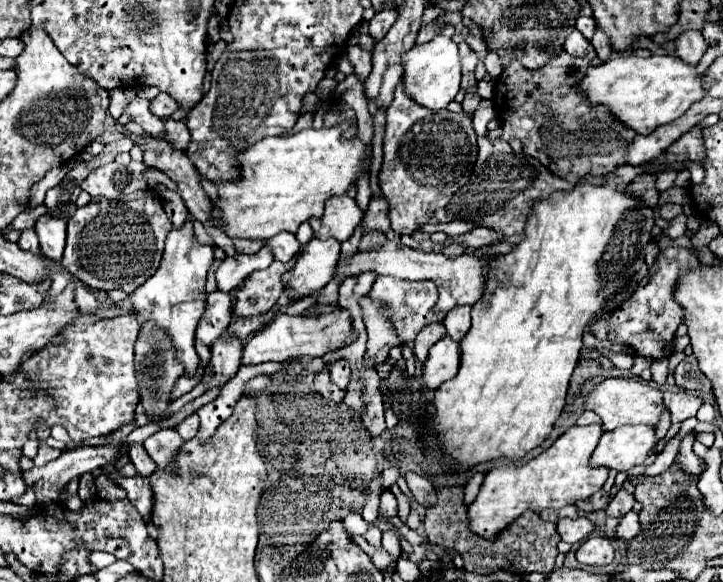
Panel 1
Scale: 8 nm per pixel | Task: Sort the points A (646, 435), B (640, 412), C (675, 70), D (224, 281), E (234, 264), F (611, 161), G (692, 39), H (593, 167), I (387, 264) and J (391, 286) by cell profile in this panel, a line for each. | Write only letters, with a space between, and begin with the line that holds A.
A
B
C
D E
F H
G
I
J

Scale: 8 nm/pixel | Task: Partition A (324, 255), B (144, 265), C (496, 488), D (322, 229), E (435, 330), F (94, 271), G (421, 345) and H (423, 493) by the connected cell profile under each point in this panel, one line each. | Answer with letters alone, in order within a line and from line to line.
A
B F
C
D
E G
H

